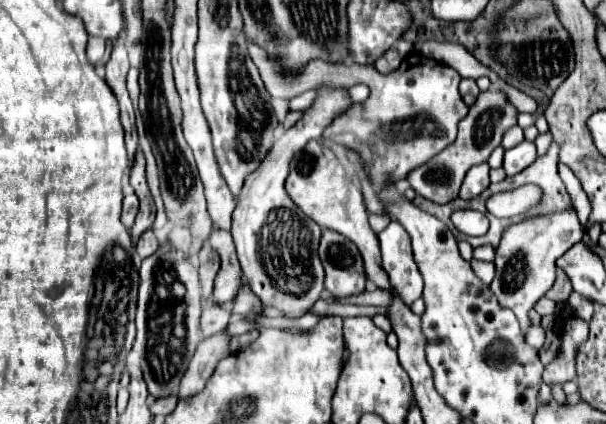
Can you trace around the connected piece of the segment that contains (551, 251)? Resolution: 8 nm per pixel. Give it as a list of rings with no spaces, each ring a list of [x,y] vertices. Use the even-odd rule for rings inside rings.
[[[573,207],[555,213],[555,215],[539,215],[539,217],[531,217],[525,219],[521,223],[515,223],[511,227],[507,227],[503,231],[501,237],[501,245],[495,249],[495,267],[497,267],[497,275],[491,283],[491,289],[495,293],[495,297],[499,299],[499,303],[503,307],[509,307],[517,317],[519,323],[523,327],[523,331],[529,327],[529,317],[527,311],[533,309],[533,305],[551,289],[553,281],[555,281],[555,259],[559,255],[563,255],[571,245],[575,245],[577,241],[583,239],[583,229],[577,221],[577,213]],[[509,249],[521,249],[525,251],[525,255],[517,257],[523,263],[519,265],[519,273],[517,275],[509,275]]]

